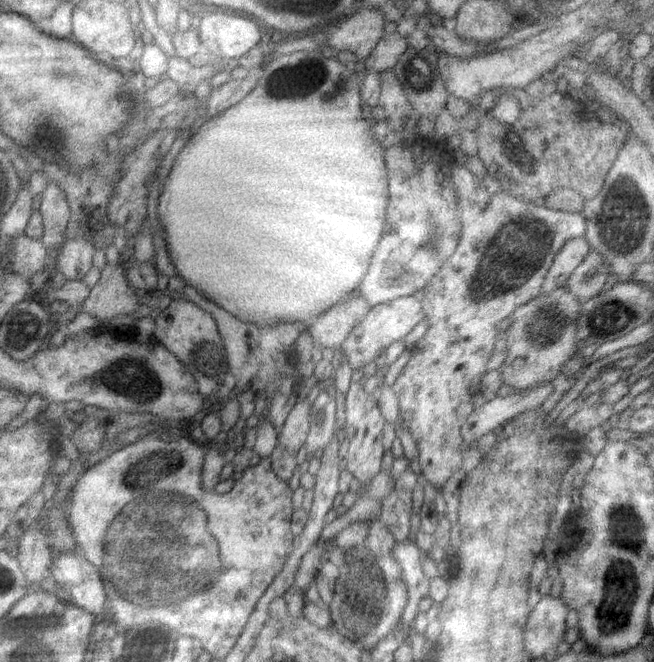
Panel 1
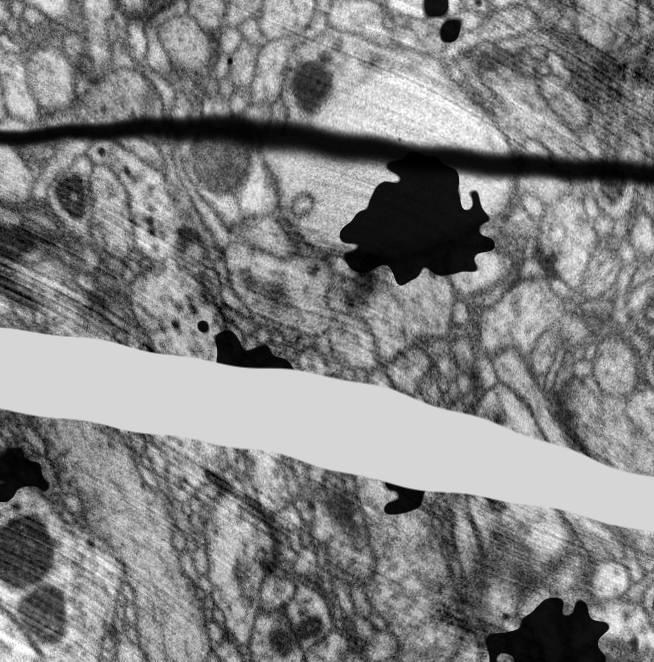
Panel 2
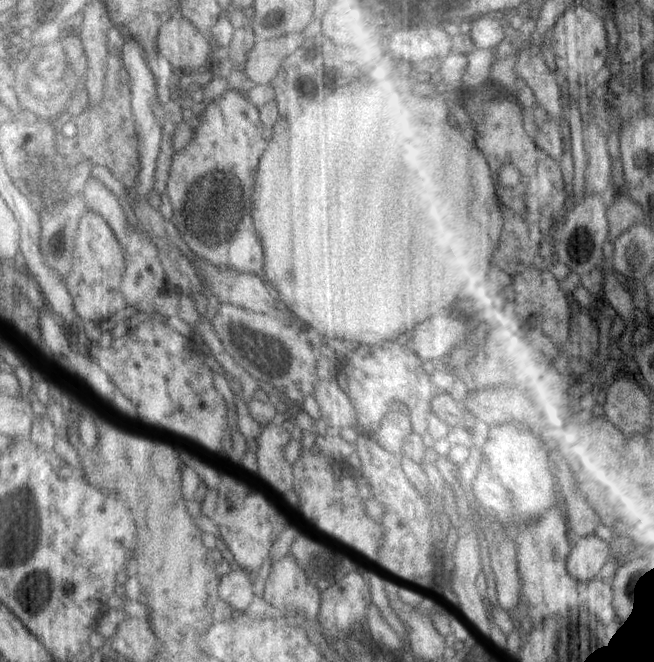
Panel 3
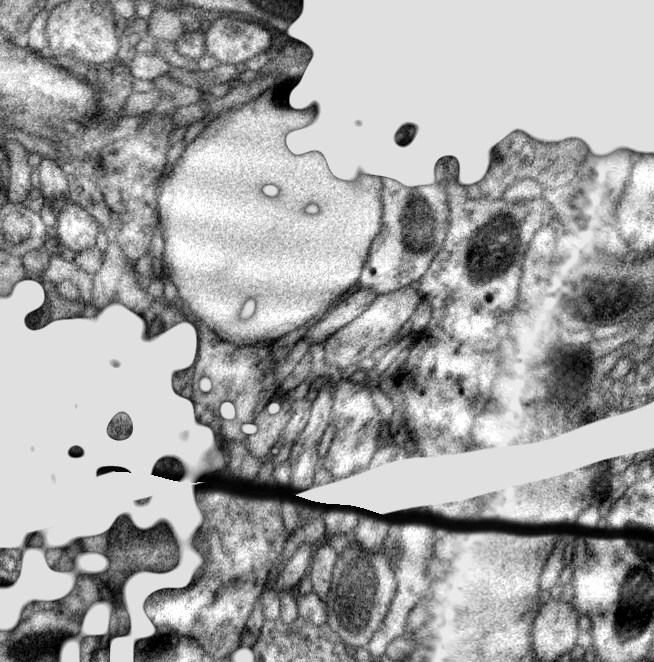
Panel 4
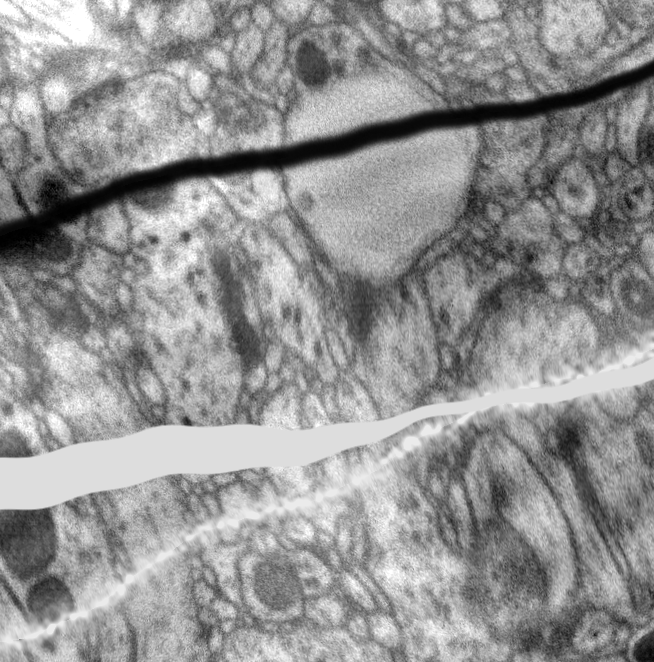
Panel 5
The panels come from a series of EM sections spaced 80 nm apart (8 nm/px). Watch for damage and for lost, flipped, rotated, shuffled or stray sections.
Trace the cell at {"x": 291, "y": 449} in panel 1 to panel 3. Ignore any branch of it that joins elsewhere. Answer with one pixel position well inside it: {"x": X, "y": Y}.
{"x": 335, "y": 406}

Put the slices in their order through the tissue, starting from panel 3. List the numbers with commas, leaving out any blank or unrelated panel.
3, 2, 5, 4, 1

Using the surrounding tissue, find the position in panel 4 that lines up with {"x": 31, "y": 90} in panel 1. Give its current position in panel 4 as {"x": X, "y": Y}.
{"x": 11, "y": 93}

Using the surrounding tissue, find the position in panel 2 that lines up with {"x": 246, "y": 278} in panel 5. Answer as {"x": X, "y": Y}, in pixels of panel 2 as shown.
{"x": 228, "y": 280}

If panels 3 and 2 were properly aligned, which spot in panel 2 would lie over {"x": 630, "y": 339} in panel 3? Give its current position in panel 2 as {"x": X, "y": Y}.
{"x": 640, "y": 291}

